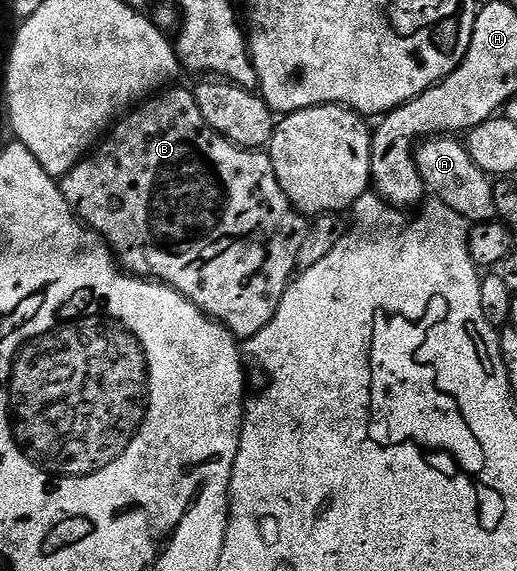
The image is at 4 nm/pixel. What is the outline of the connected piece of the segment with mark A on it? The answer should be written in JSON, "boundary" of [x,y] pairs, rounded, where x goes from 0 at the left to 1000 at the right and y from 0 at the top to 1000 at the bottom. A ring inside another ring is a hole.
{"boundary":[[[824,242],[805,259],[803,277],[807,301],[822,333],[843,354],[865,359],[865,366],[880,366],[880,373],[888,373],[888,380],[896,380],[909,392],[944,391],[959,378],[956,315],[934,296],[926,296],[919,282],[911,282],[907,263],[890,242]]]}

